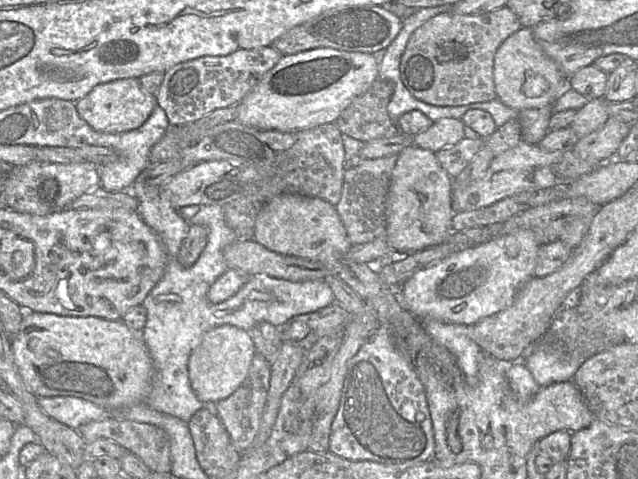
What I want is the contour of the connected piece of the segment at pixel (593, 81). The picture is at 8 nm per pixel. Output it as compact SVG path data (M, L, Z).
M591 64L573 73L568 78L568 86L585 96L589 101L604 97L607 78L608 73Z

